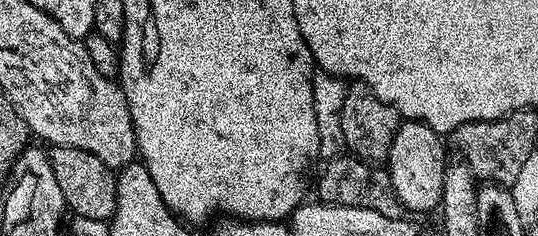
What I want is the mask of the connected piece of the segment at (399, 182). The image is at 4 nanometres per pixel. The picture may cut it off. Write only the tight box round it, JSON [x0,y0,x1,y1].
[387,120,447,212]

